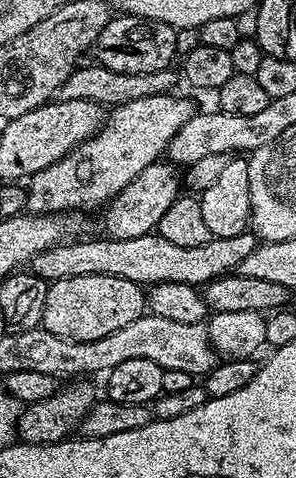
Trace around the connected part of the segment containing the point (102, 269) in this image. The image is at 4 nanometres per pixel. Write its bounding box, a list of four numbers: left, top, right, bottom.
[31,230,259,288]

